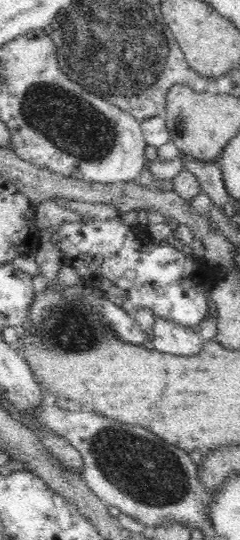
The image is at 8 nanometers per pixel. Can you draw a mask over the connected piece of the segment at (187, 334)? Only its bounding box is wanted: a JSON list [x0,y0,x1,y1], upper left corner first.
[152,315,202,356]

